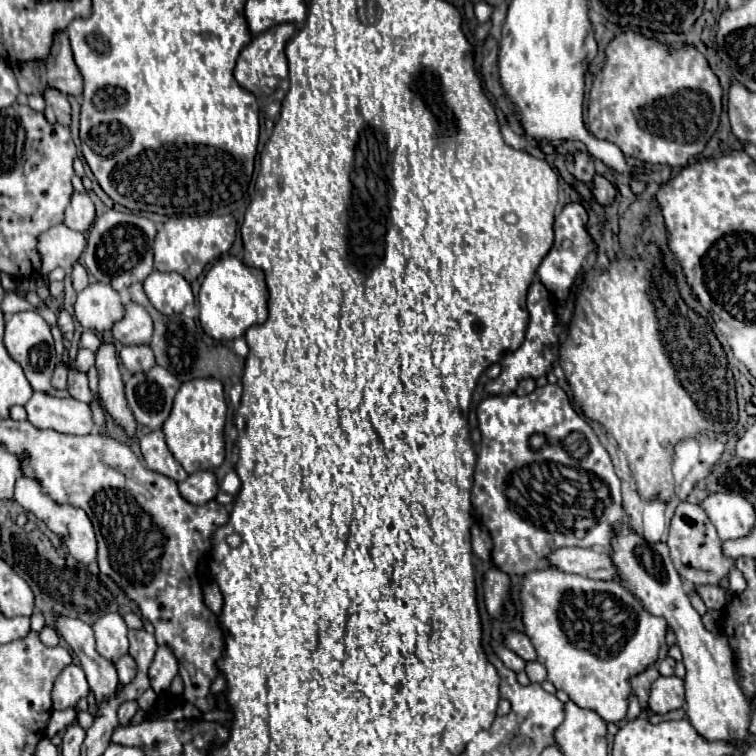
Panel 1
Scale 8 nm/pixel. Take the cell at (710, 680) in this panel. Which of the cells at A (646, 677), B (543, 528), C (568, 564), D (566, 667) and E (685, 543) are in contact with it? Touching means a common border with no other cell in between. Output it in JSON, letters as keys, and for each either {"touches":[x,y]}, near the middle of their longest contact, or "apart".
{"A":"apart","B":{"touches":[612,536]},"C":{"touches":[611,562]},"D":{"touches":[640,603]},"E":{"touches":[673,563]}}

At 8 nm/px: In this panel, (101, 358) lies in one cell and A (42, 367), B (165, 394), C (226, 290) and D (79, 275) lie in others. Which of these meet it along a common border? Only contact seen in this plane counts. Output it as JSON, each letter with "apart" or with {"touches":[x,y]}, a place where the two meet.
{"A":"apart","B":{"touches":[129,407]},"C":"apart","D":"apart"}

